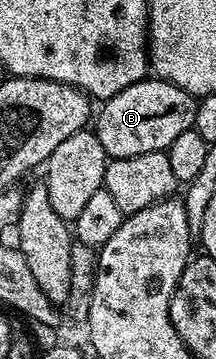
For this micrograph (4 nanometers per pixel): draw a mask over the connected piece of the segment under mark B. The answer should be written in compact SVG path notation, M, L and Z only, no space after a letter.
M149 76L142 82L130 84L130 88L122 88L122 92L101 105L104 106L101 110L99 107L94 118L94 132L109 159L142 156L142 152L167 151L177 136L195 127L196 104L197 99L193 95L174 83Z

